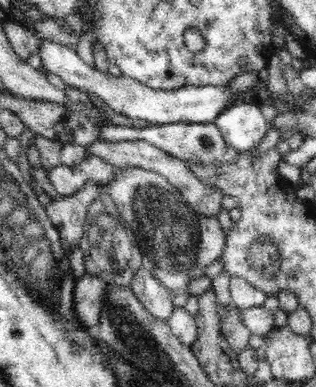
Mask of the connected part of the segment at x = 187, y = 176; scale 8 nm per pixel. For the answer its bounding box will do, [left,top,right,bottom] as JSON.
[86,140,223,216]

